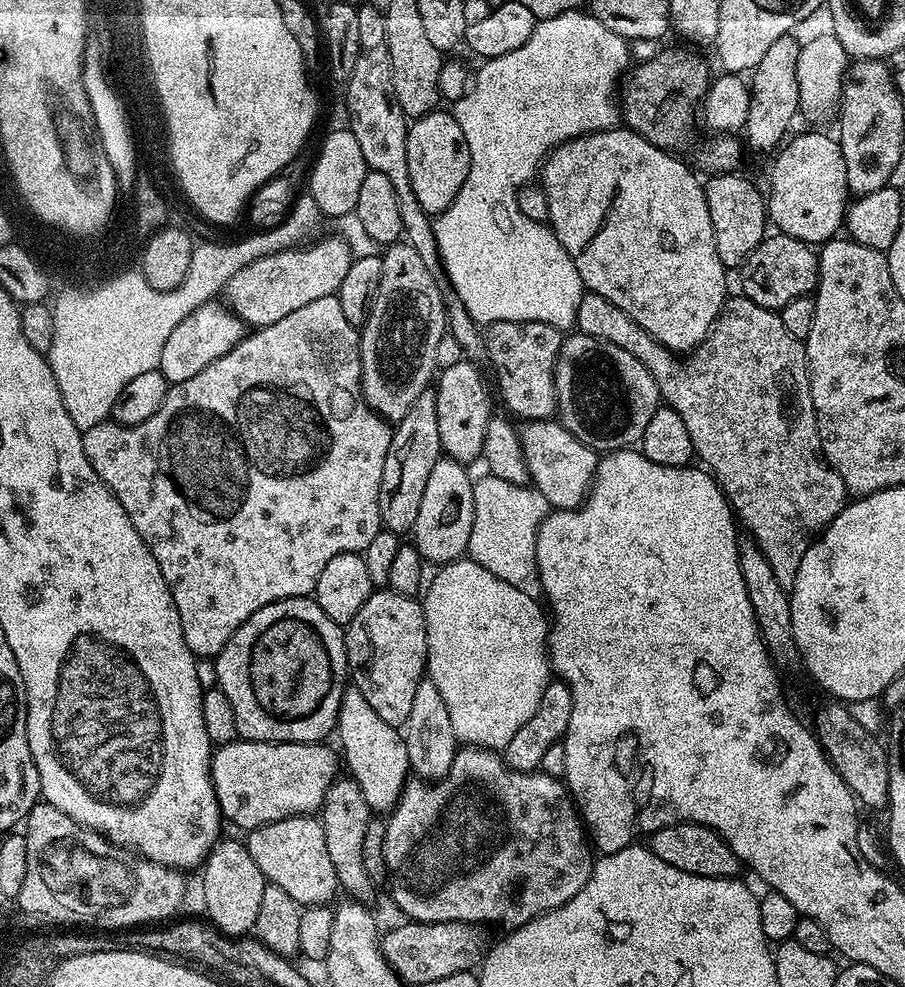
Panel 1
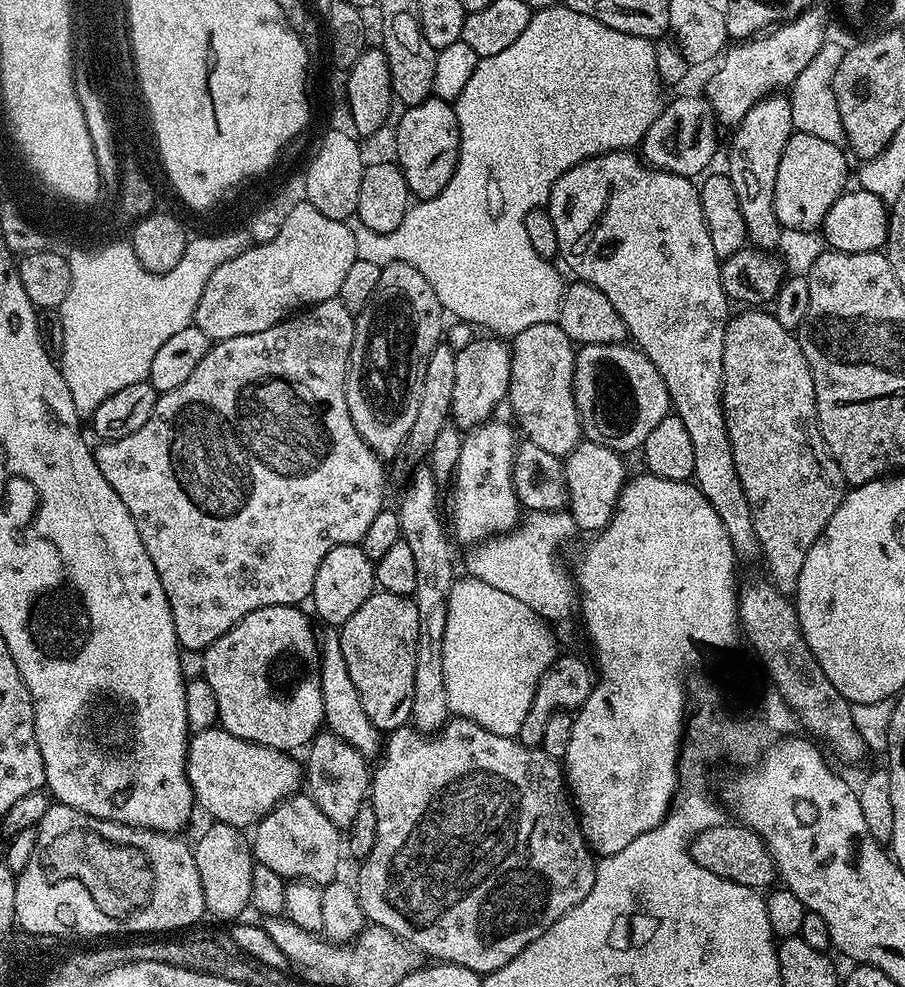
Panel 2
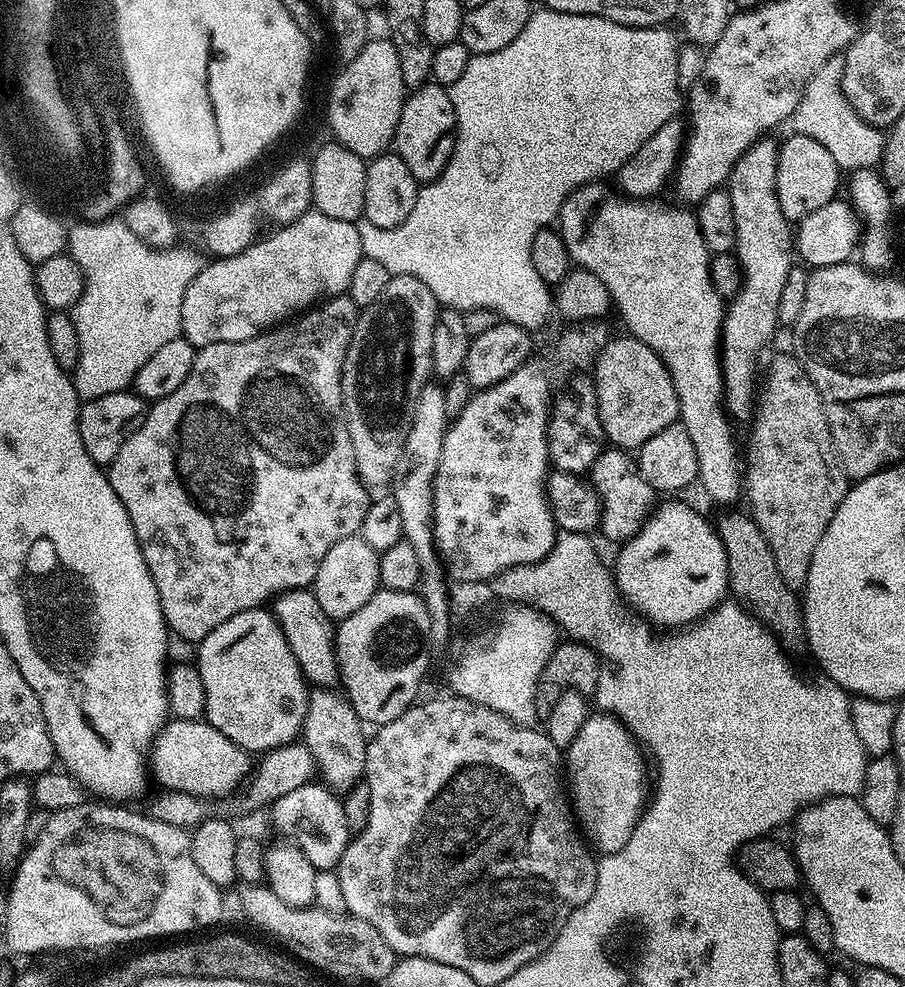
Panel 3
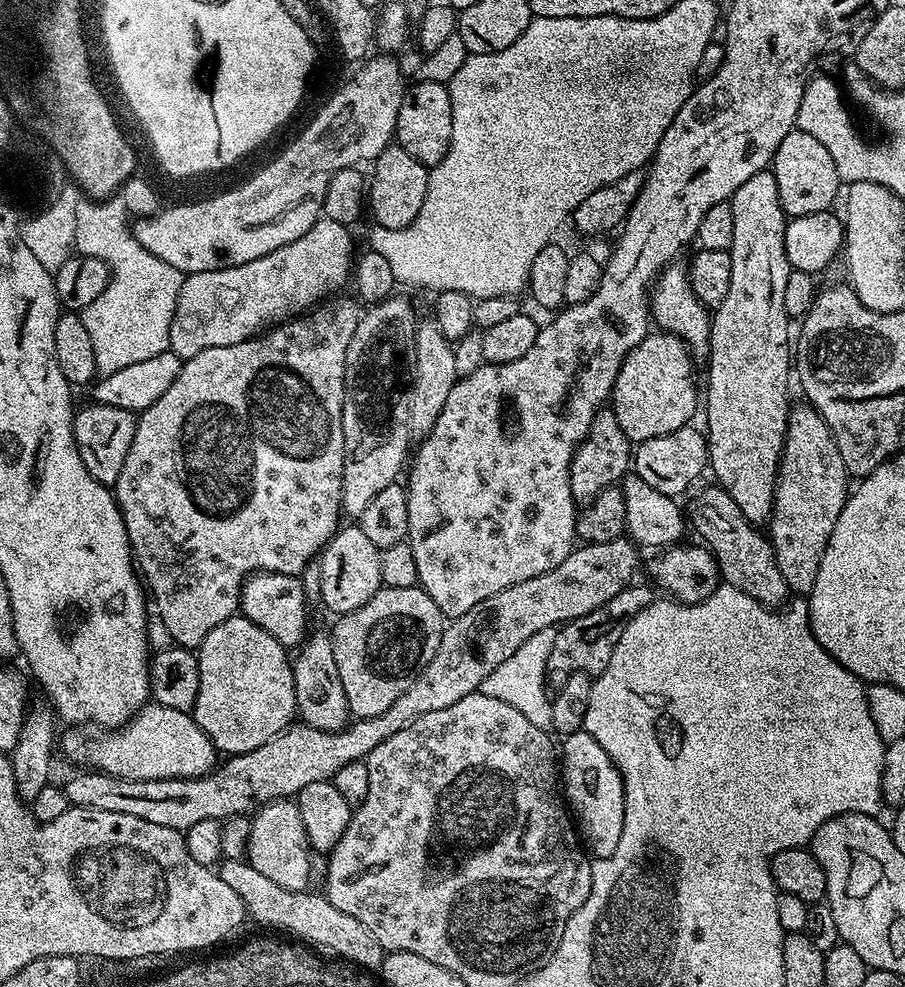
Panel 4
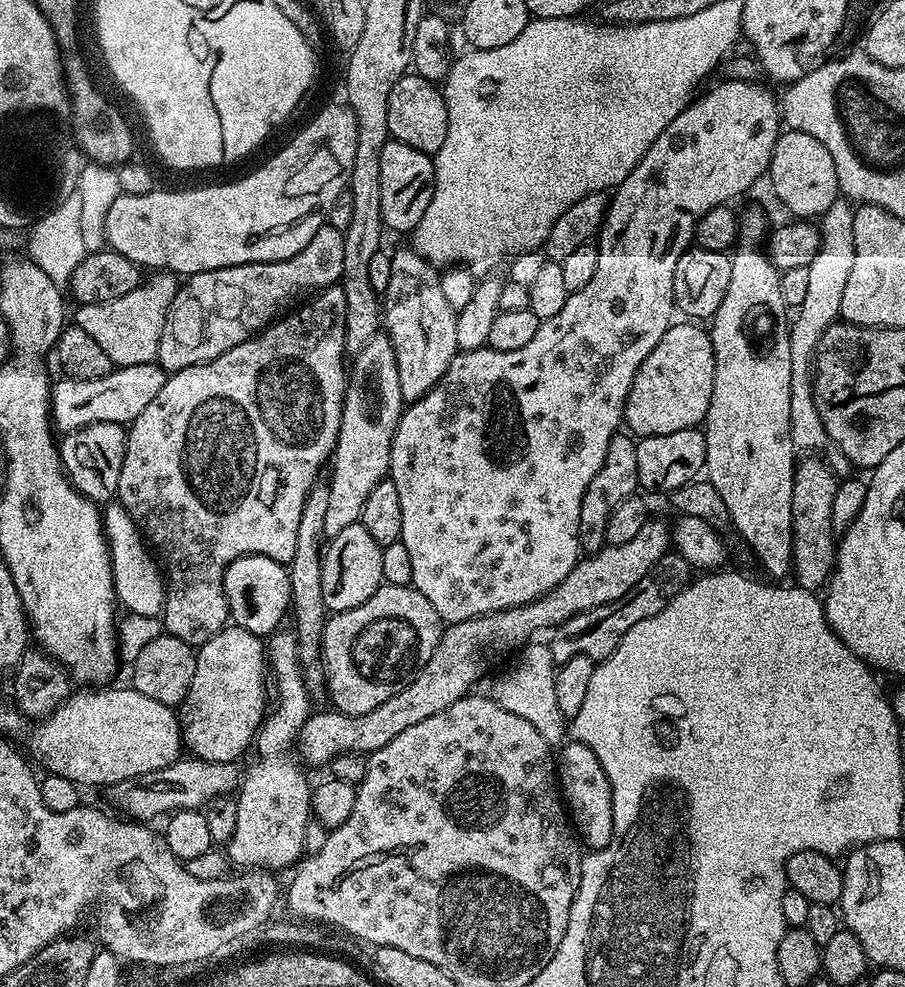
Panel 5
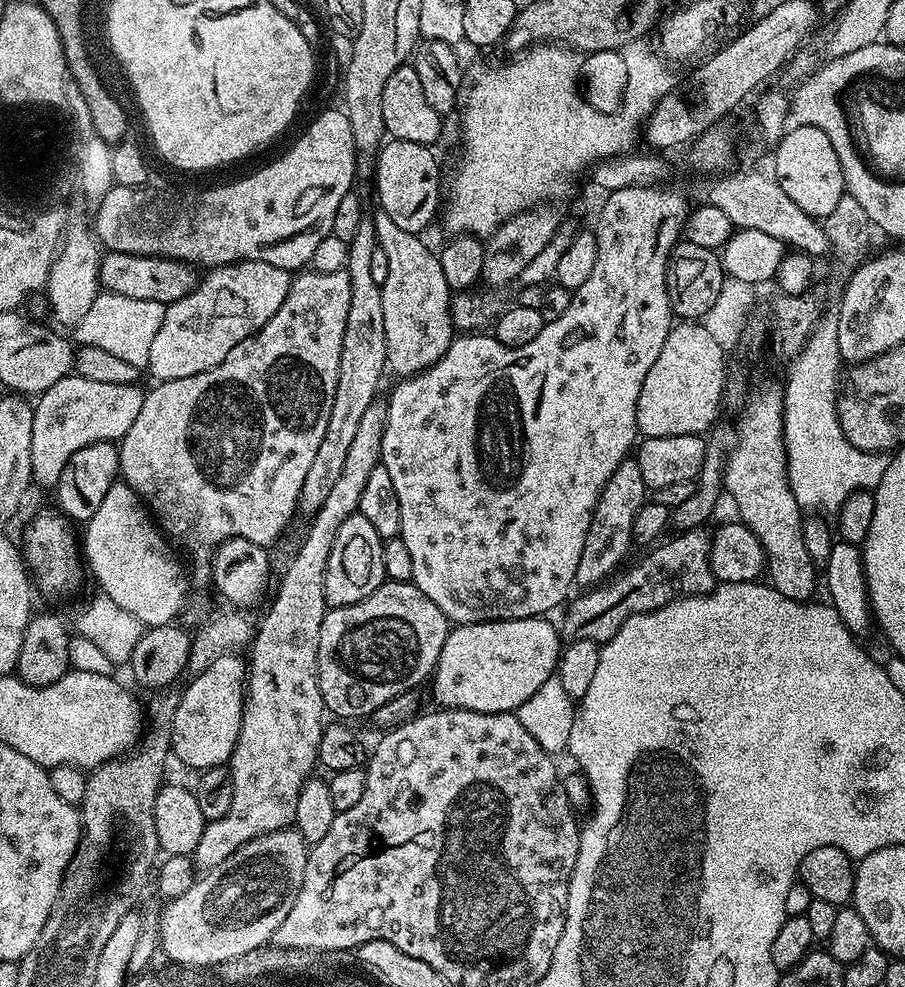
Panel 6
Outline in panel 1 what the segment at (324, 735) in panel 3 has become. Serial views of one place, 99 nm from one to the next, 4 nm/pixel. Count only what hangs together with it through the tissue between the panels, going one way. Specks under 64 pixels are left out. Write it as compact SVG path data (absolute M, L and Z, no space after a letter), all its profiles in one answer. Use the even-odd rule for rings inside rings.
M337 778L330 786L324 799L324 807L318 813L322 830L326 834L326 850L330 850L330 862L334 862L339 887L349 897L361 902L367 901L372 892L372 880L368 877L370 865L365 857L363 843L366 839L367 824L374 817L358 782L351 778Z

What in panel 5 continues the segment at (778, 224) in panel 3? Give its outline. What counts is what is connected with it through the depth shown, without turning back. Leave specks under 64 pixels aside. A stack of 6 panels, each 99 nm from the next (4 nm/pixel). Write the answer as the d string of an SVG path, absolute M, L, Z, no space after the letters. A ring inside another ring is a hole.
M748 208L744 213L741 211L738 219L740 245L731 253L730 286L726 290L726 298L722 298L722 306L718 306L710 321L714 346L714 390L710 394L710 406L702 425L706 438L704 472L714 490L722 494L722 502L726 502L731 527L736 527L744 535L757 562L770 575L787 577L792 571L792 495L798 463L790 418L790 309L782 298L780 269L774 267L767 251L760 249L759 252L755 248L755 244L765 243L770 223L756 208Z

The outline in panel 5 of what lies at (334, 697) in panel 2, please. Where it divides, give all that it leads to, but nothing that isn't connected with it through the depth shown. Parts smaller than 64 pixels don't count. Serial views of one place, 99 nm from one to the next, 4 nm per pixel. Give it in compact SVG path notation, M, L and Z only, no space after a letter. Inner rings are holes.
M262 554L234 558L234 562L226 566L224 593L231 623L242 630L250 630L250 634L261 638L267 638L277 631L292 607L292 591L287 567L279 564L274 558L266 558Z

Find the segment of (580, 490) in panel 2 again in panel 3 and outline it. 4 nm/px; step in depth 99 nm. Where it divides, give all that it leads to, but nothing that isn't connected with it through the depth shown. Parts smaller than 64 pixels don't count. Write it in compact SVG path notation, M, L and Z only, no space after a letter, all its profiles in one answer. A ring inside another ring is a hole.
M615 446L605 447L594 462L590 485L600 498L599 531L604 531L605 538L616 540L615 542L630 539L644 525L658 500L658 494L650 486L650 482L642 478L635 459L627 451Z

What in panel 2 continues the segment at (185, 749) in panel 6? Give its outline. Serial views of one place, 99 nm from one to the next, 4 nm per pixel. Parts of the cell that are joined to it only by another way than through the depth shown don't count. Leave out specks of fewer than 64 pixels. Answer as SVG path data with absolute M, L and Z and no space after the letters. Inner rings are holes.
M294 604L262 606L258 610L246 614L246 618L242 618L242 622L238 622L229 632L222 634L222 638L218 638L208 648L204 649L204 674L202 679L210 682L210 690L214 690L214 698L218 698L218 714L220 715L218 724L225 732L255 744L270 746L279 752L292 754L297 751L295 748L302 747L301 749L303 749L305 746L311 745L312 739L315 738L317 732L321 731L324 724L324 703L322 702L322 686L320 685L320 645L318 643L318 632L312 629L312 624L308 621L308 616L303 612L304 610L303 607Z

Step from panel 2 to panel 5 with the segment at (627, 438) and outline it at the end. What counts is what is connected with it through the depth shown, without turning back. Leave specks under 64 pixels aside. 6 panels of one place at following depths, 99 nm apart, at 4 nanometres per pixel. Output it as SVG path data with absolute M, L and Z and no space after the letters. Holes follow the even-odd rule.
M674 322L658 338L658 346L650 350L646 362L636 372L634 382L630 386L630 394L624 403L623 423L628 424L627 431L633 437L657 436L658 434L674 434L674 430L686 430L703 425L708 407L710 406L710 394L714 390L714 346L711 335L704 332L699 323Z

